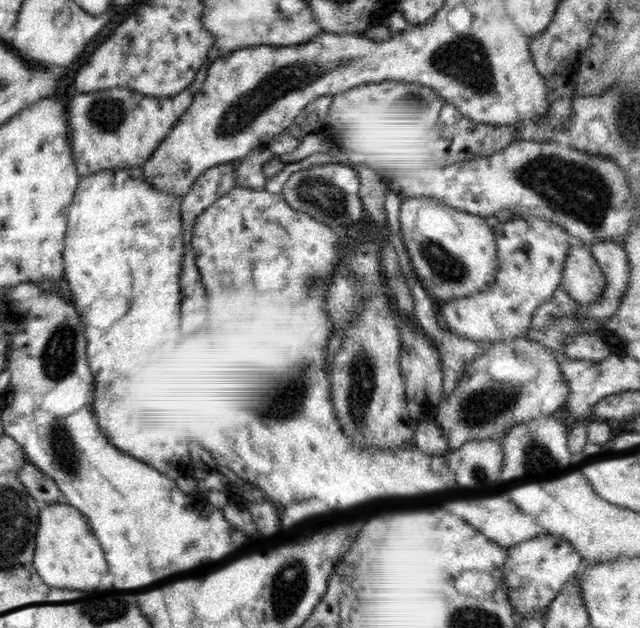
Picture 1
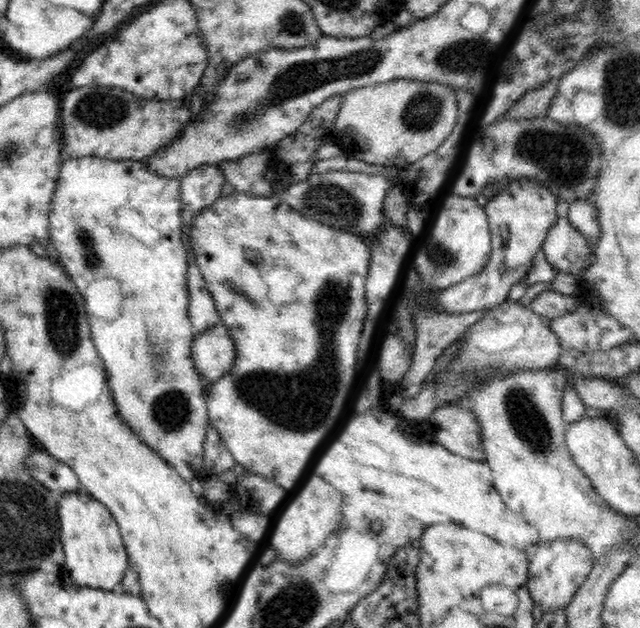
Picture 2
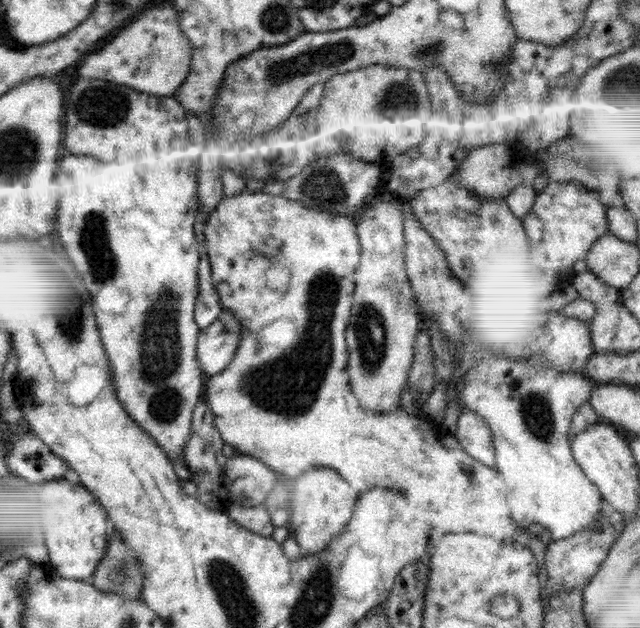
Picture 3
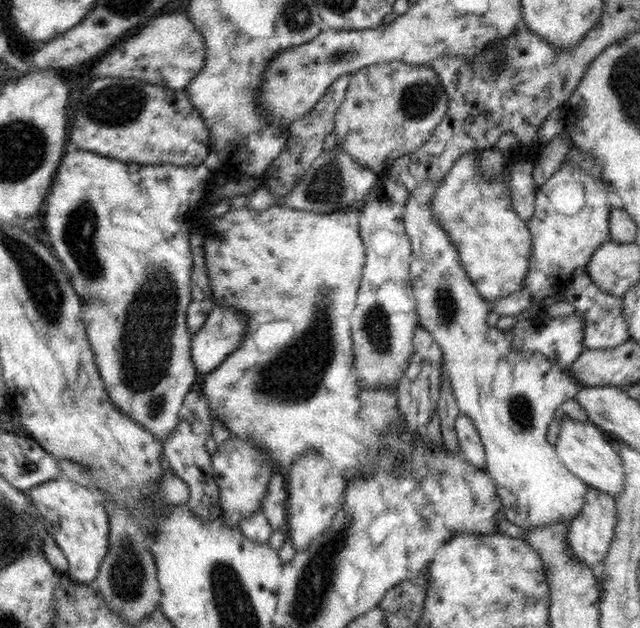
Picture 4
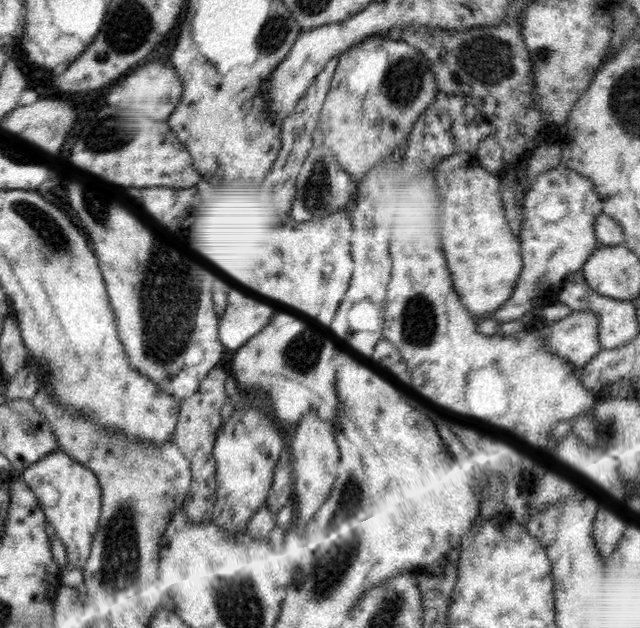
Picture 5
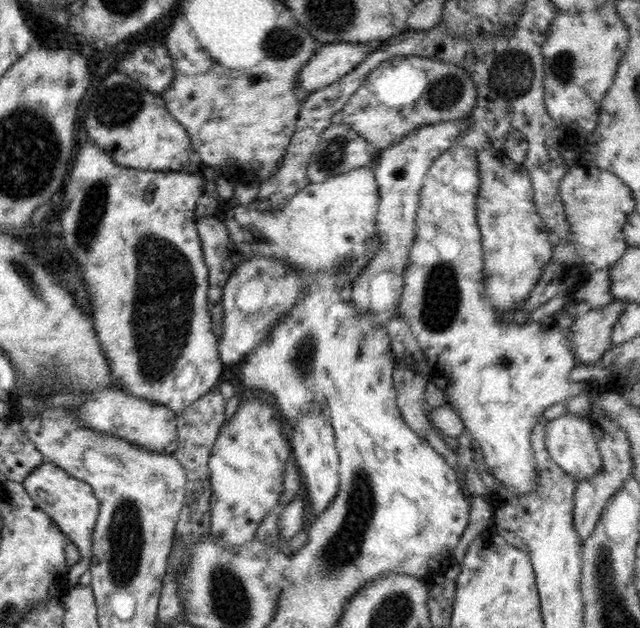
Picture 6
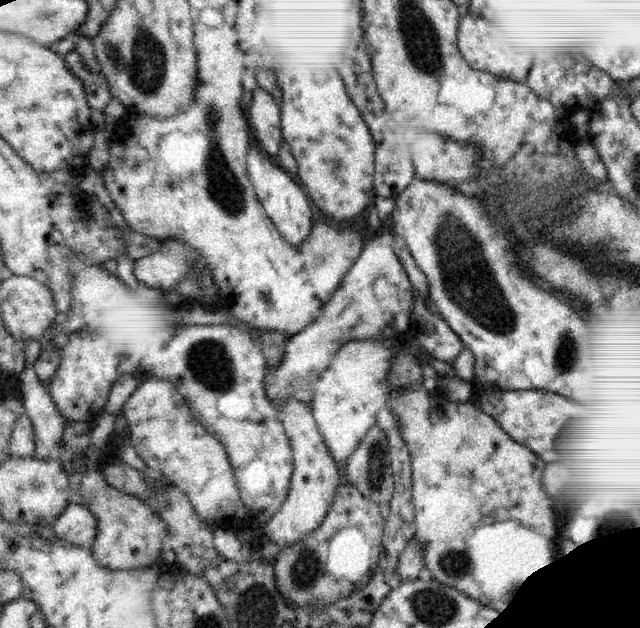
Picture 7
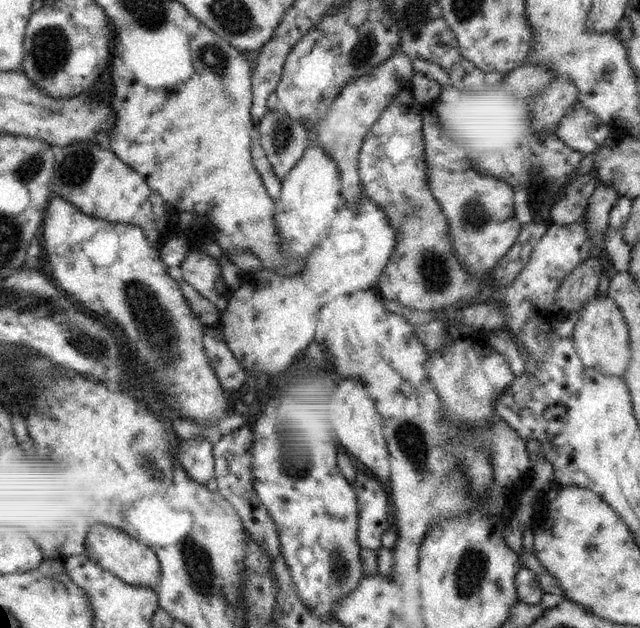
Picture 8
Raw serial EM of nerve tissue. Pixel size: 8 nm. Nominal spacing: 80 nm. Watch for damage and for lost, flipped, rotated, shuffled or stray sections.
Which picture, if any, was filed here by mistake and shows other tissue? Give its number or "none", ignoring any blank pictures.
none

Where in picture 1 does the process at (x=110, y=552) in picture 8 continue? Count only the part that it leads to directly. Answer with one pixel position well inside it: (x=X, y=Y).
(x=67, y=556)

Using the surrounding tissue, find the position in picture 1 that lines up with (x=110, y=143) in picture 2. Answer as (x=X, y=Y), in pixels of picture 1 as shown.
(x=122, y=150)

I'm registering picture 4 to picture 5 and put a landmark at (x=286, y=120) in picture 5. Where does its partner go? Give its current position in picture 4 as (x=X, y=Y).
(x=307, y=105)

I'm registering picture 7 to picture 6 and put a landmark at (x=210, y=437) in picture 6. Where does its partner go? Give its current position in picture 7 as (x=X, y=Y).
(x=378, y=154)

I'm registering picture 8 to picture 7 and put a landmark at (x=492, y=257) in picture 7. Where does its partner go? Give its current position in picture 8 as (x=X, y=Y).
(x=133, y=358)

